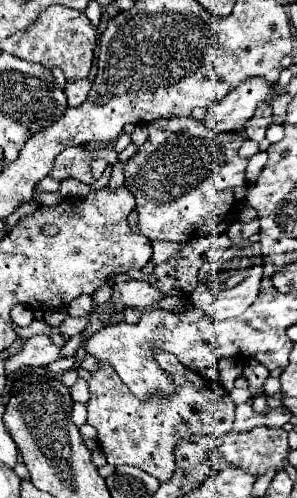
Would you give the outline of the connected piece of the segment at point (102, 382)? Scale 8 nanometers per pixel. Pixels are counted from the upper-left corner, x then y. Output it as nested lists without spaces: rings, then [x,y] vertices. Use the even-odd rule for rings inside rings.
[[[156,350],[154,352],[154,360],[158,362],[158,366],[174,380],[174,394],[170,398],[152,398],[152,400],[140,400],[136,398],[128,386],[120,380],[120,376],[116,374],[116,370],[106,364],[106,362],[98,362],[98,368],[92,372],[92,378],[88,380],[90,386],[90,404],[88,404],[88,418],[86,422],[90,426],[94,426],[98,430],[98,442],[102,452],[106,454],[106,460],[110,466],[122,466],[122,464],[130,464],[136,468],[142,468],[144,472],[148,472],[150,476],[158,478],[160,482],[168,482],[174,474],[174,444],[178,442],[178,438],[194,434],[196,438],[206,438],[206,442],[196,442],[196,444],[204,444],[209,451],[217,452],[217,447],[222,443],[222,437],[228,430],[232,430],[234,424],[234,408],[236,404],[232,402],[232,398],[228,396],[228,392],[222,388],[222,384],[218,382],[208,382],[206,378],[202,378],[200,374],[192,372],[190,368],[182,366],[178,362],[178,358],[174,354],[168,354],[164,350]]]

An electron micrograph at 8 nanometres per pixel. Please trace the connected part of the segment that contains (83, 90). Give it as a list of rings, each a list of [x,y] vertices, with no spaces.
[[[86,78],[68,82],[64,92],[68,94],[68,102],[70,102],[70,106],[78,106],[78,104],[82,104],[82,102],[86,100],[88,92],[90,92],[90,86],[92,86],[92,84],[90,84]]]

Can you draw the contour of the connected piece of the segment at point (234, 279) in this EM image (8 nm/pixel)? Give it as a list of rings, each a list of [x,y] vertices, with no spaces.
[[[212,262],[204,264],[198,272],[198,286],[190,294],[190,302],[194,308],[204,310],[214,322],[226,320],[230,316],[240,316],[258,296],[260,280],[262,280],[262,264],[250,266],[250,268],[236,268],[236,270],[212,270],[206,272],[206,268],[214,268]]]

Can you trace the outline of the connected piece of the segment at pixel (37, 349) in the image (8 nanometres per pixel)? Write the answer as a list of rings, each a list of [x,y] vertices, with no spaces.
[[[46,334],[32,336],[30,340],[26,340],[20,352],[4,360],[4,372],[6,376],[14,376],[24,366],[46,366],[58,358],[60,358],[60,348],[56,348]]]

